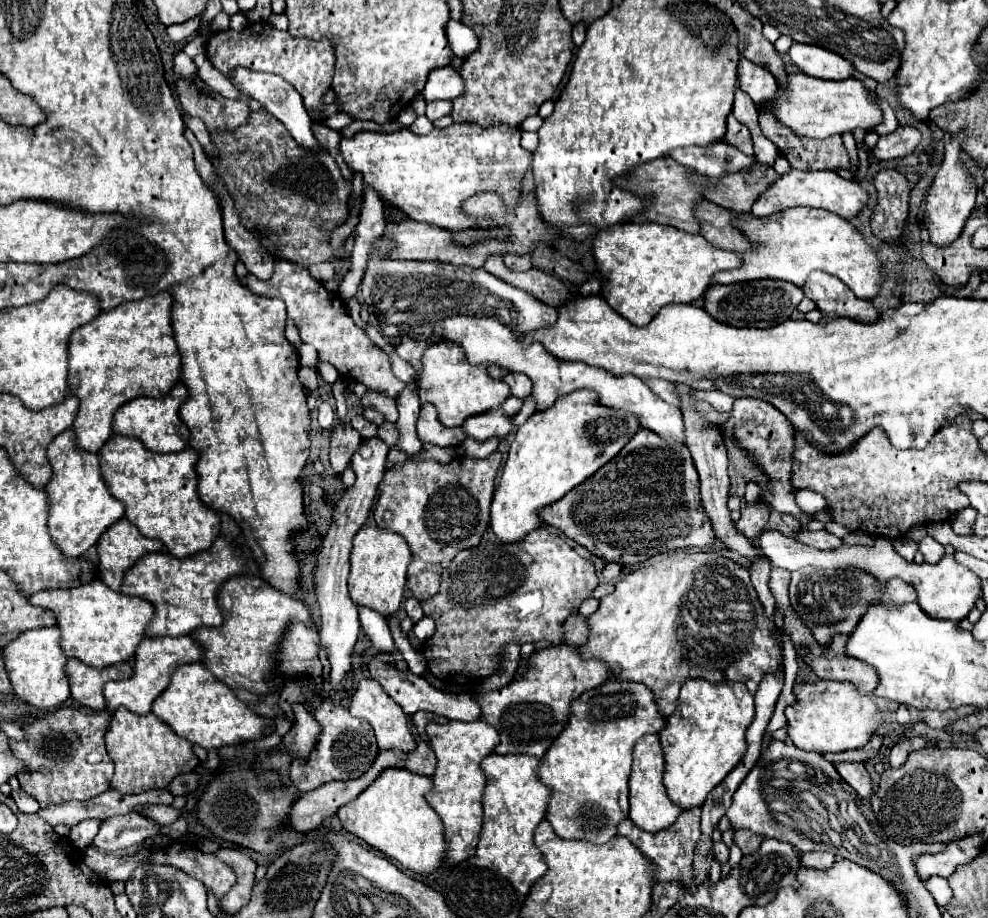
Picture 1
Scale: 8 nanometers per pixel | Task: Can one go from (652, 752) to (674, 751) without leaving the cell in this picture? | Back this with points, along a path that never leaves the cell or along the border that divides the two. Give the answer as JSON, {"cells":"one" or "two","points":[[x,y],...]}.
{"cells":"two","points":[[658,733],[665,759],[663,782],[665,783],[666,793],[669,794],[669,798],[677,806],[684,809]]}

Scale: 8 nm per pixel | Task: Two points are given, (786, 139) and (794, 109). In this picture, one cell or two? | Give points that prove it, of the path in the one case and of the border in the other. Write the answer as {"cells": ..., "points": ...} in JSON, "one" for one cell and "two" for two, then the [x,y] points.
{"cells":"two","points":[[773,106],[776,110],[776,117],[781,122],[784,122],[785,126],[788,126],[801,136],[823,139],[835,134],[841,135]]}

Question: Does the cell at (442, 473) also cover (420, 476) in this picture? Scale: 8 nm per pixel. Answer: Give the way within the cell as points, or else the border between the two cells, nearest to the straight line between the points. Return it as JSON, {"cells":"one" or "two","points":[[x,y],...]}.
{"cells":"one","points":[[431,475]]}

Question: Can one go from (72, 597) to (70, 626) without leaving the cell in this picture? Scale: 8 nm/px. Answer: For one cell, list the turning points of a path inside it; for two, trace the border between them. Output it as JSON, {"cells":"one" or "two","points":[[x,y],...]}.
{"cells":"one","points":[[84,616]]}

